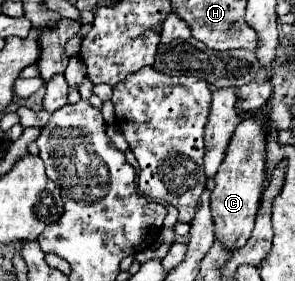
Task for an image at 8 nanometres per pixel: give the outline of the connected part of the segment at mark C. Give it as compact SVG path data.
M255 118L251 122L241 122L231 138L223 166L215 176L215 188L211 192L211 216L215 224L215 238L227 246L227 250L243 248L249 240L255 216L261 200L263 186L263 128Z

